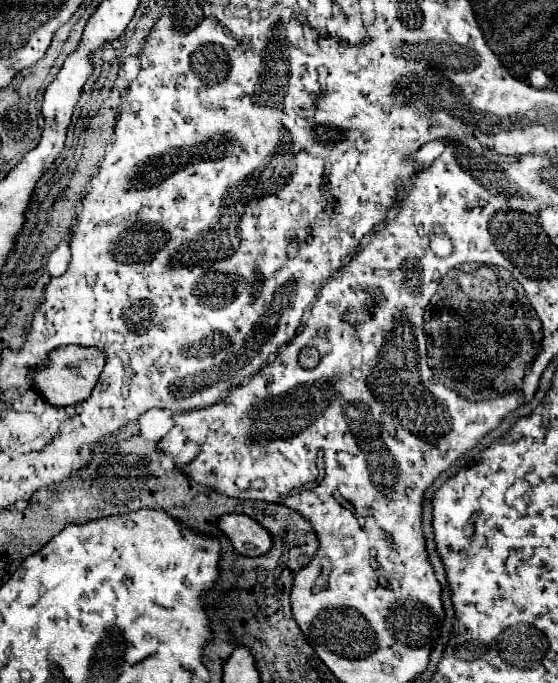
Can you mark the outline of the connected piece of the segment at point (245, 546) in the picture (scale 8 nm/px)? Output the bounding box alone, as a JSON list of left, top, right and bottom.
[218,513,274,557]

